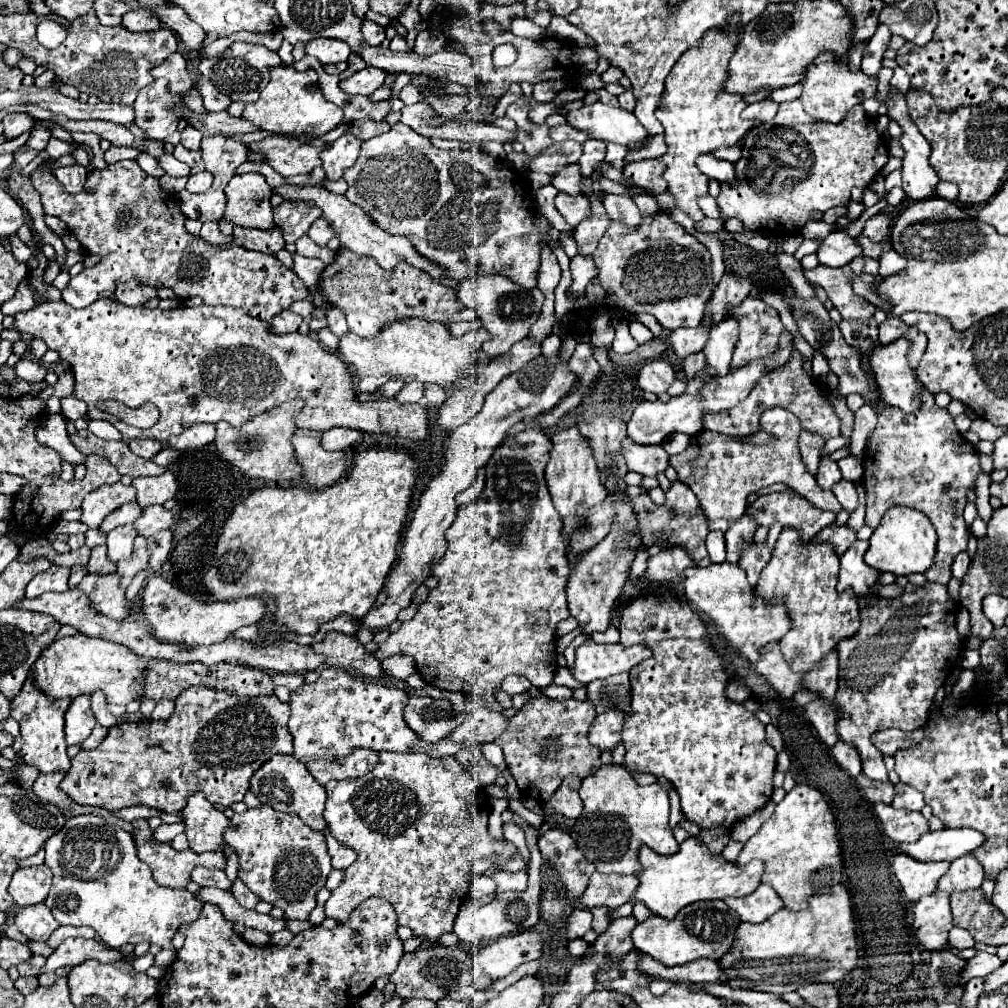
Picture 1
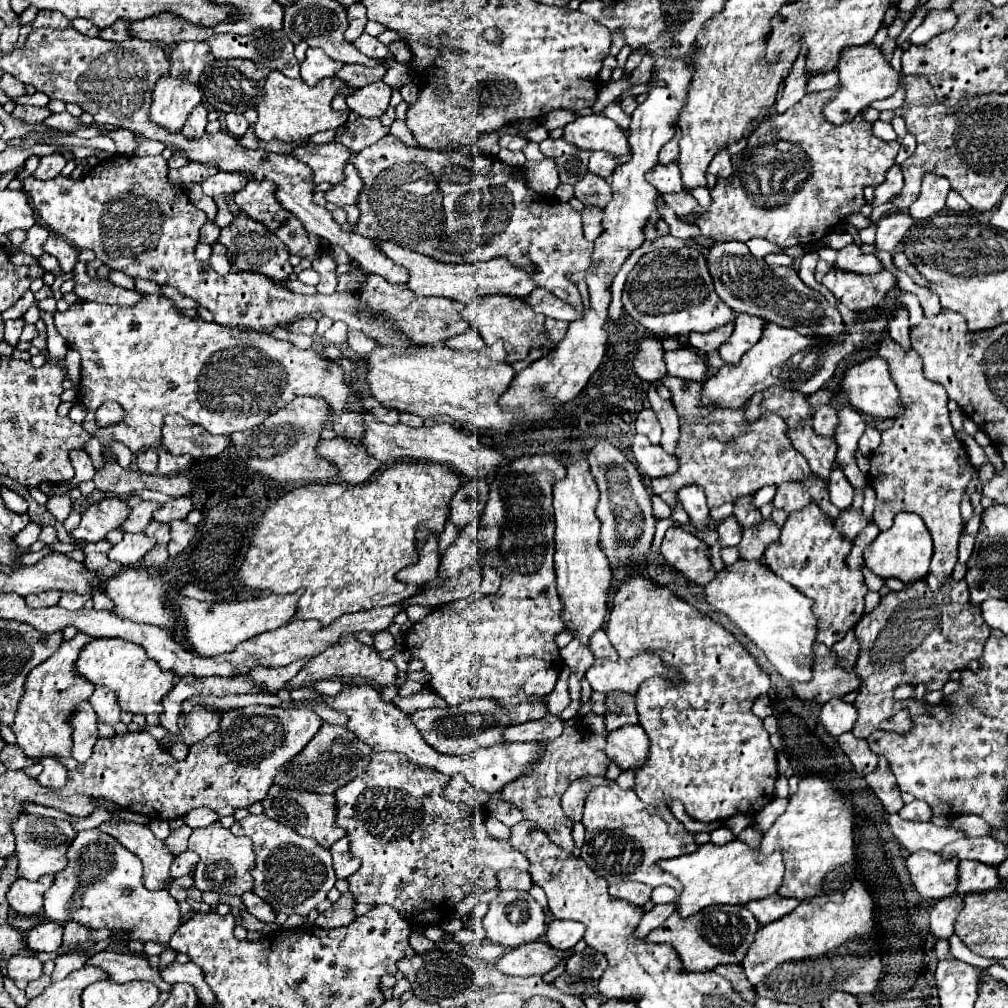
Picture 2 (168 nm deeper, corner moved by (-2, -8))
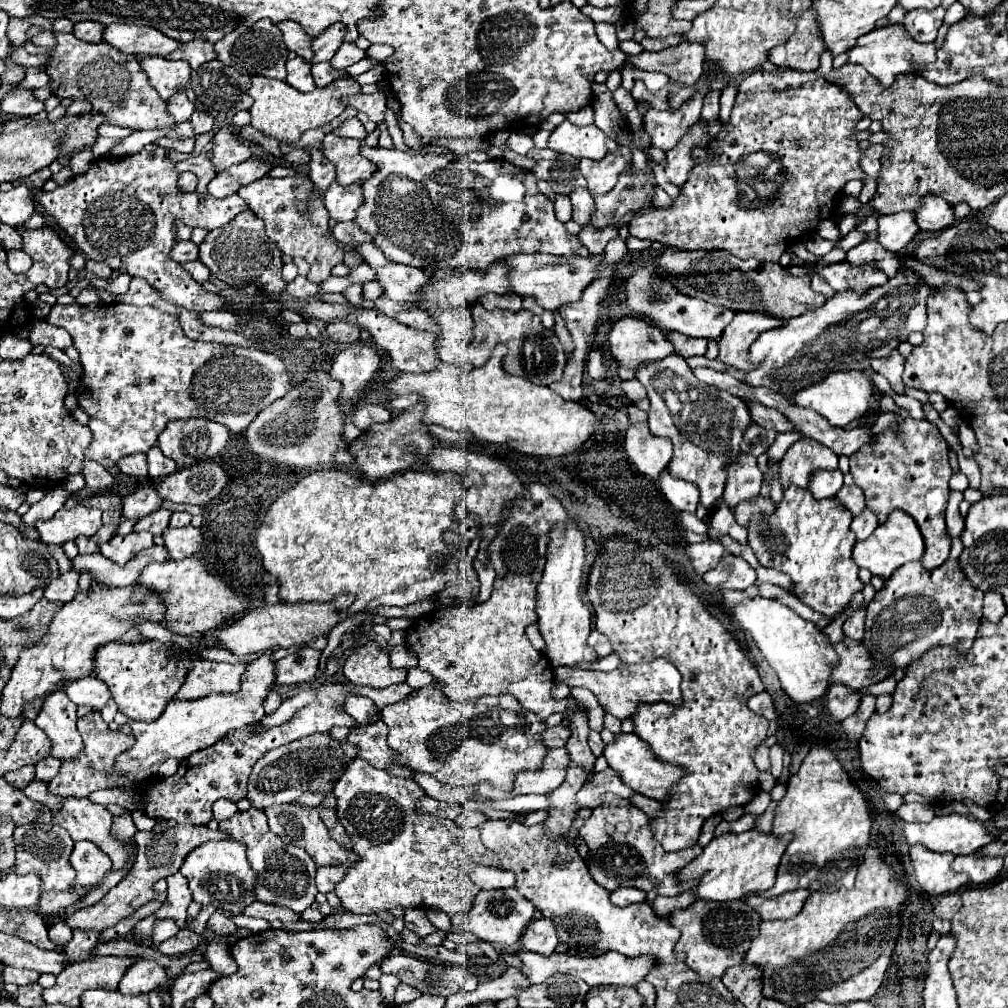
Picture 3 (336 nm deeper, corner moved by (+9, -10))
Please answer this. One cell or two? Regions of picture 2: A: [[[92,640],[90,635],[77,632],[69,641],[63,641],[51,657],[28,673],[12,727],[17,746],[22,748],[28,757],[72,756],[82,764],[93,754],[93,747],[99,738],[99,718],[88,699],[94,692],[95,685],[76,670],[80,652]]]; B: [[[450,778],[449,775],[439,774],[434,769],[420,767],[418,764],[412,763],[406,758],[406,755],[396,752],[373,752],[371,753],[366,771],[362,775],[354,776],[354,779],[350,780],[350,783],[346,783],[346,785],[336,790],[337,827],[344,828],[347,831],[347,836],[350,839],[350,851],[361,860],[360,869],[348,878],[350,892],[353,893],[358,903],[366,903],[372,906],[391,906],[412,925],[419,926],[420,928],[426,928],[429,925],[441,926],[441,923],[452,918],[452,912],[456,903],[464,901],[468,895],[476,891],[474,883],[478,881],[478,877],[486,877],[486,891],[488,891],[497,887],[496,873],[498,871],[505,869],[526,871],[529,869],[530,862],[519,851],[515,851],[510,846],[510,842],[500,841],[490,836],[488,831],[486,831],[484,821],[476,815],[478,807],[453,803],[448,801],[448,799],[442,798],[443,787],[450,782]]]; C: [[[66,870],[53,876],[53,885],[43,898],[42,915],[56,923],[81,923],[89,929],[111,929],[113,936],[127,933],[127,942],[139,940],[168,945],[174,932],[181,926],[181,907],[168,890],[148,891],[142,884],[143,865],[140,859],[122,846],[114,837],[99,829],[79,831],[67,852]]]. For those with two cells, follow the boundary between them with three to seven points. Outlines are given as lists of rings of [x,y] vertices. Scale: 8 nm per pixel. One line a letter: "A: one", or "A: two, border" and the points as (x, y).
A: two, border (87, 701), (78, 704), (67, 718), (71, 729), (71, 755)
B: one
C: one

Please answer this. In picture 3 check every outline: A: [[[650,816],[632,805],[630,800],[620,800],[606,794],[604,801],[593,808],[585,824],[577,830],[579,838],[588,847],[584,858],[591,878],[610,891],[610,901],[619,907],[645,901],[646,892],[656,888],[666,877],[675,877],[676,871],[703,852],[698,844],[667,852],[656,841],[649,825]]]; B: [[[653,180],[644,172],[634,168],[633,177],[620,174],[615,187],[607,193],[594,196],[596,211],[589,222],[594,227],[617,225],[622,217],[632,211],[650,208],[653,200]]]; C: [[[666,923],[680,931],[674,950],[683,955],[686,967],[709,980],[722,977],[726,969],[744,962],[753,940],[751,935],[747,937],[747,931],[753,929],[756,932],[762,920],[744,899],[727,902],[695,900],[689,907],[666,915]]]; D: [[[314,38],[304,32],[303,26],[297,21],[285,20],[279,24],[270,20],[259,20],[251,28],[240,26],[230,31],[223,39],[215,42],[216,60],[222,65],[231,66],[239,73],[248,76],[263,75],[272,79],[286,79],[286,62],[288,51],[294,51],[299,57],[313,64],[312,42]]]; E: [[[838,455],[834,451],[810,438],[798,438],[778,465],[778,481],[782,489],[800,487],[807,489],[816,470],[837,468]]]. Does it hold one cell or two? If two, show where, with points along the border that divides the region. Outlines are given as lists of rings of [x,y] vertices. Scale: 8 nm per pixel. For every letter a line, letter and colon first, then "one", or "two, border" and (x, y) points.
A: two, border (610, 891), (619, 886), (635, 886), (645, 892)
B: one
C: one
D: two, border (277, 24), (276, 26), (280, 30), (282, 40), (288, 50)
E: one

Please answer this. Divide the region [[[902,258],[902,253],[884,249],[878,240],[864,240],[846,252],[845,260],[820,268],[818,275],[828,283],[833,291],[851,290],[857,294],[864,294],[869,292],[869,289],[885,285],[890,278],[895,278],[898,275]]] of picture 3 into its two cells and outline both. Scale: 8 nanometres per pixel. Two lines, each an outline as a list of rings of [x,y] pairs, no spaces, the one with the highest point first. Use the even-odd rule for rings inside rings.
[[[864,240],[846,252],[845,261],[852,266],[868,265],[879,269],[890,279],[898,275],[902,258],[902,253],[884,249],[878,240]]]
[[[841,261],[824,266],[818,275],[836,292],[852,291],[857,294],[869,292],[869,289],[888,283],[889,278],[883,271],[871,266],[852,266],[848,261]]]

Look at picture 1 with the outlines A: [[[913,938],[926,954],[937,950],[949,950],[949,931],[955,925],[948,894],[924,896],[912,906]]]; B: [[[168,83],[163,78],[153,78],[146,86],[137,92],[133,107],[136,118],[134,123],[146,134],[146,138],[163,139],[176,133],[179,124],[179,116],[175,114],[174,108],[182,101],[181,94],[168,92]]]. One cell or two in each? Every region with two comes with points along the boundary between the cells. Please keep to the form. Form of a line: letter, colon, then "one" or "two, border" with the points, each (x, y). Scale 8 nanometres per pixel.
A: one
B: one

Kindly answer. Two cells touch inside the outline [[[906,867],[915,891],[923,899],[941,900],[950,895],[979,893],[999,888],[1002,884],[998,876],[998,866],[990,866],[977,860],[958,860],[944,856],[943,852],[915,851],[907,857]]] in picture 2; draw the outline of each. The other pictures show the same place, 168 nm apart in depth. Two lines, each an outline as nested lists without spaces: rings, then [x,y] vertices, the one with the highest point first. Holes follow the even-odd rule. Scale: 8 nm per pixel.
[[[915,851],[907,857],[906,867],[914,884],[915,891],[923,899],[941,900],[943,897],[955,895],[959,883],[959,860],[956,857],[944,856],[943,852]]]
[[[959,860],[958,894],[979,893],[999,888],[998,866],[990,866],[977,860]]]

